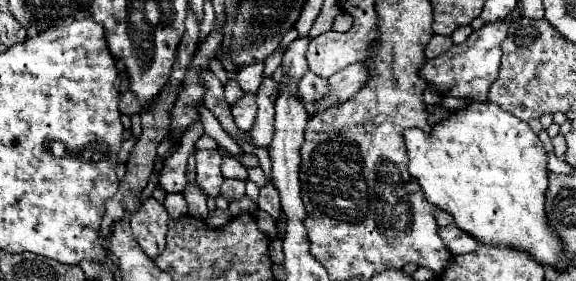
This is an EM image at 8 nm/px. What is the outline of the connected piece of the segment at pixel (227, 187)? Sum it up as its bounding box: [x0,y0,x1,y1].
[221,180,245,202]

